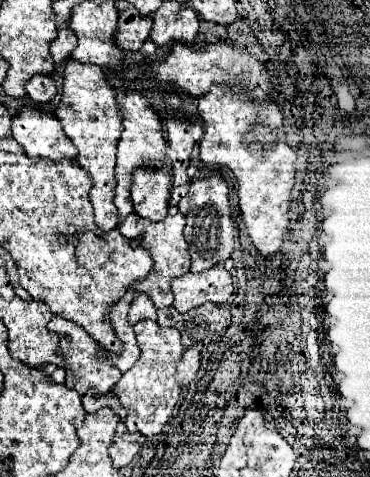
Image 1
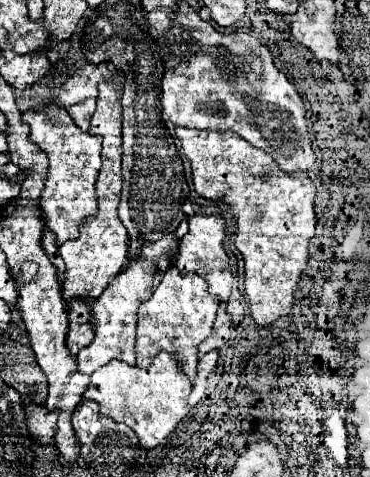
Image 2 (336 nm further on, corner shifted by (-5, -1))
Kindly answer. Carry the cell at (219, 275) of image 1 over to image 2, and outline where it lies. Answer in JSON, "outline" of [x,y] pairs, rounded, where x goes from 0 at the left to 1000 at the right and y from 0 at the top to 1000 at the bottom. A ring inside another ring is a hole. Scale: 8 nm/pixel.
{"outline":[[[454,566],[405,621],[373,650],[373,700],[368,700],[368,767],[400,767],[427,738],[476,742],[492,780],[524,801],[535,767],[535,721],[568,704],[578,681],[589,629],[557,608],[557,587],[530,574],[486,579],[476,566]]]}

